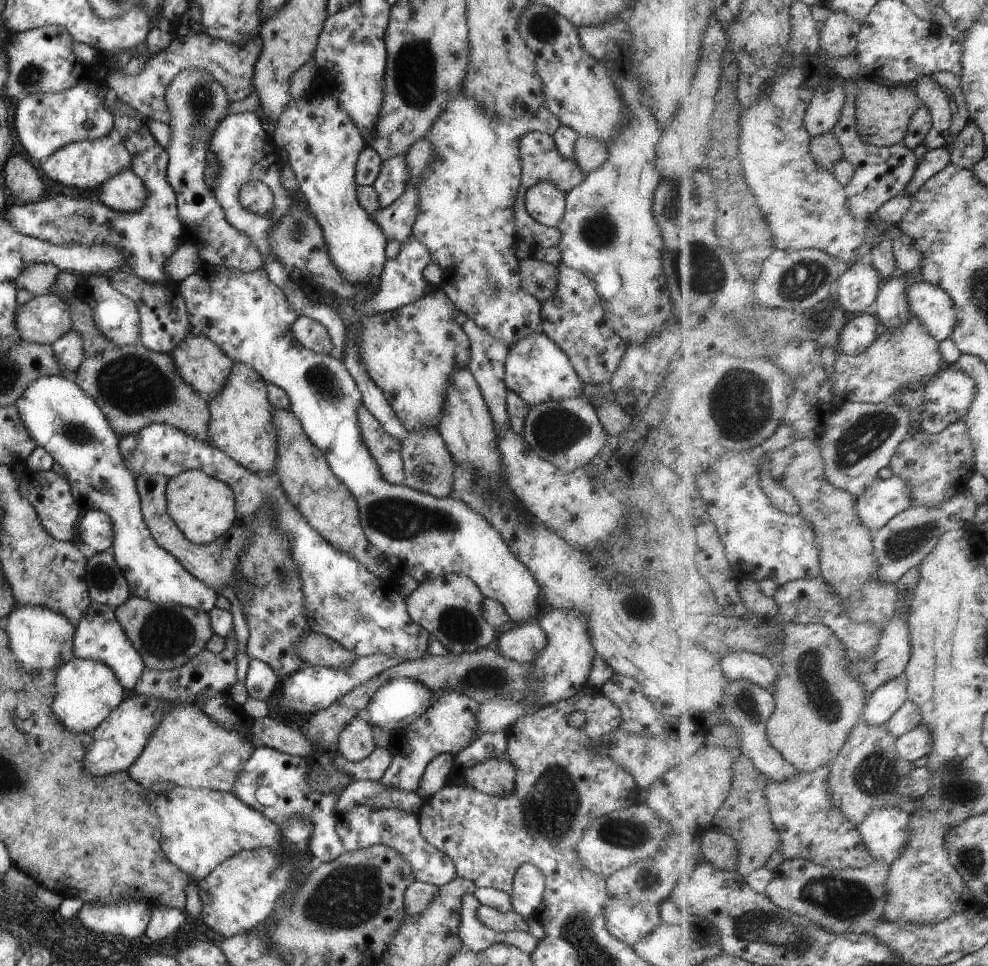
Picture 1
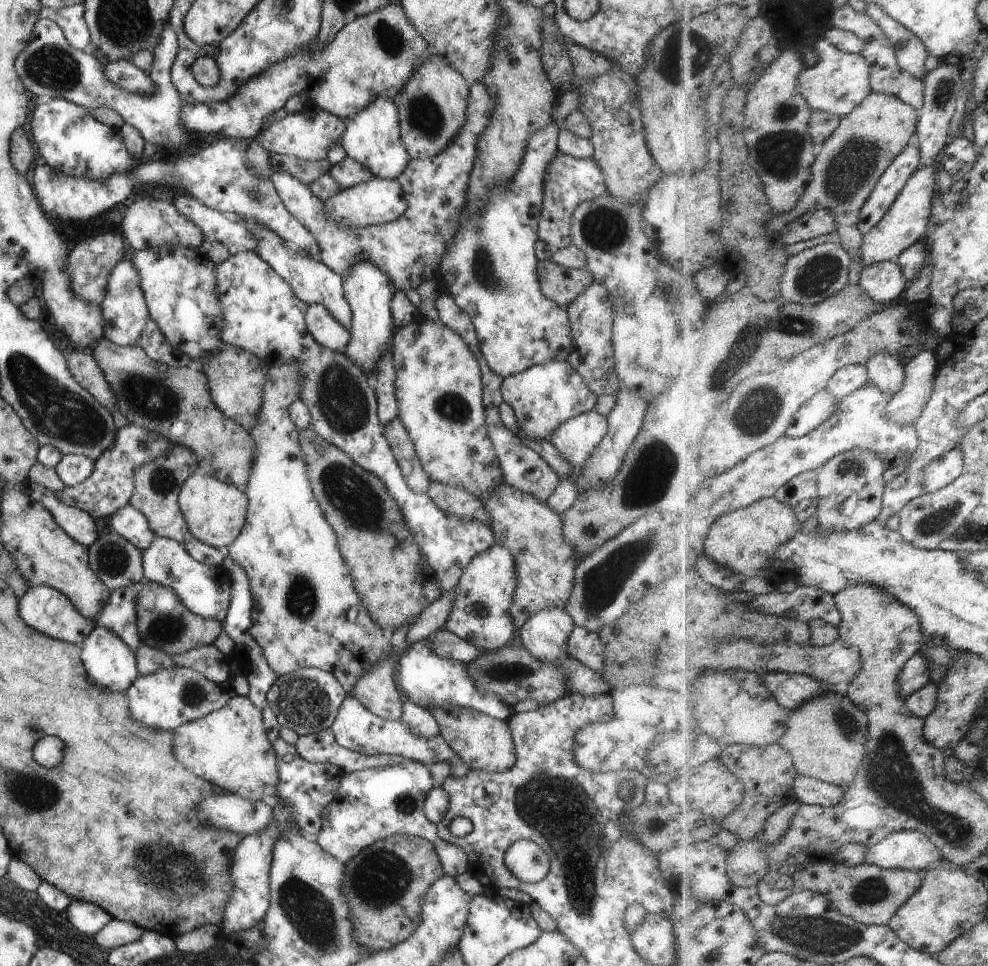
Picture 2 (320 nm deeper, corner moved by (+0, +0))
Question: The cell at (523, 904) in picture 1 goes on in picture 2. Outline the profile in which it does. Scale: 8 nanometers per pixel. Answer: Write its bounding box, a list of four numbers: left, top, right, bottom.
[503,839,550,883]

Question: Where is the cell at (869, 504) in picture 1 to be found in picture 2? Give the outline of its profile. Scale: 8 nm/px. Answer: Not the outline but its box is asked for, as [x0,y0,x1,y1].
[924,446,966,493]

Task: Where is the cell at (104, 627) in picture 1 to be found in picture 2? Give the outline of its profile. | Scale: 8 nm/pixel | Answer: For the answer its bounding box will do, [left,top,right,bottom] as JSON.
[94,580,143,652]

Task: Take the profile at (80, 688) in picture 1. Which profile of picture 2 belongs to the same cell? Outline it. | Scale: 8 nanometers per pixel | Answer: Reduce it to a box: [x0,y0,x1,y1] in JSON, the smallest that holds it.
[79,625,137,693]

